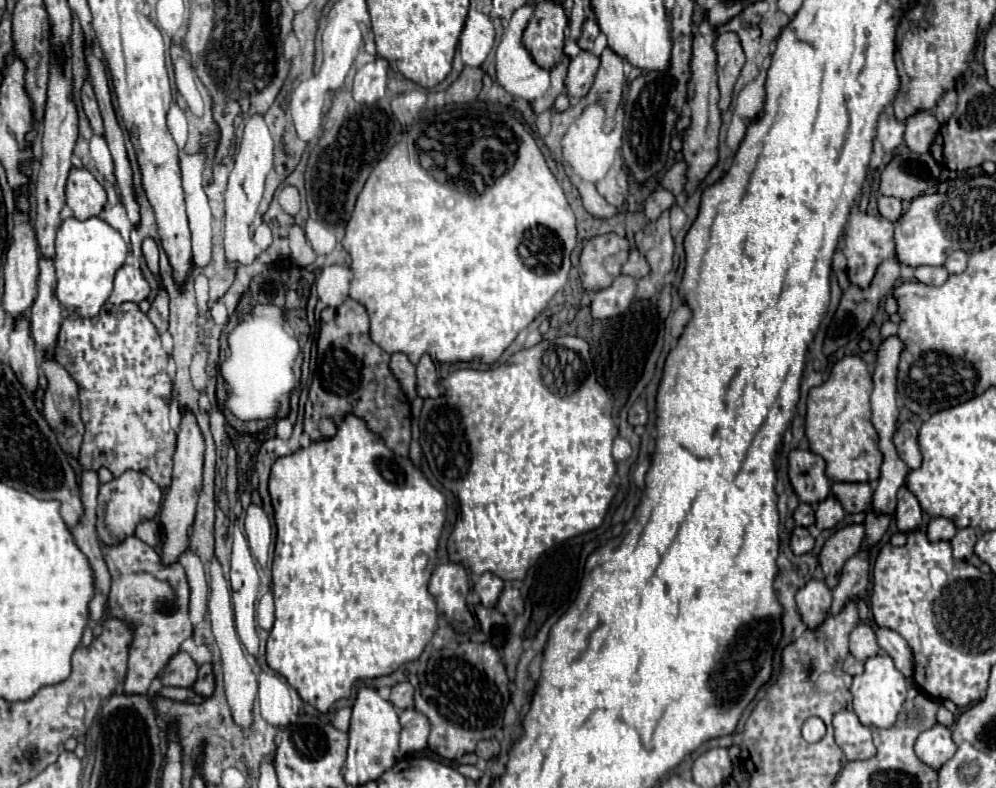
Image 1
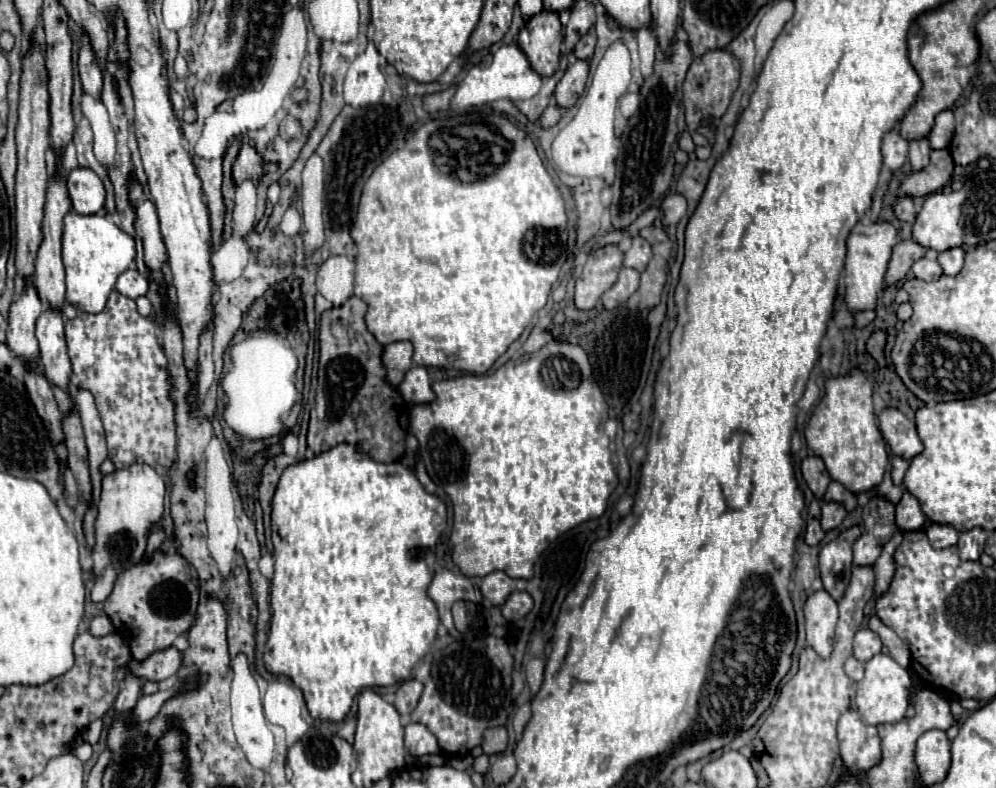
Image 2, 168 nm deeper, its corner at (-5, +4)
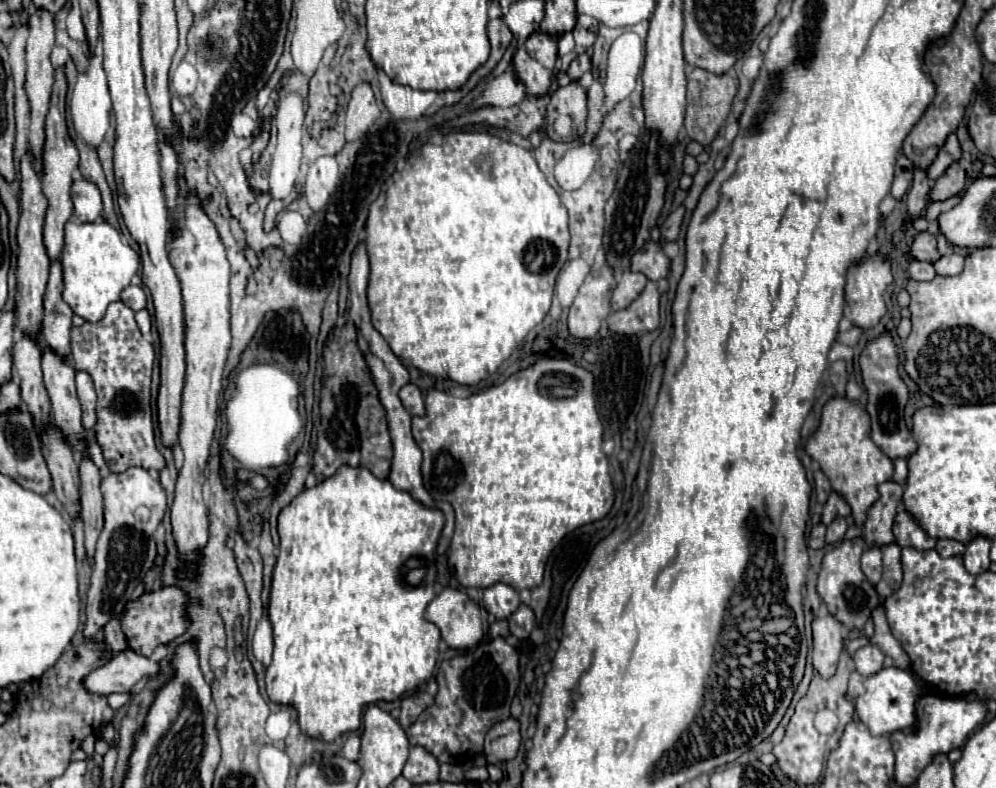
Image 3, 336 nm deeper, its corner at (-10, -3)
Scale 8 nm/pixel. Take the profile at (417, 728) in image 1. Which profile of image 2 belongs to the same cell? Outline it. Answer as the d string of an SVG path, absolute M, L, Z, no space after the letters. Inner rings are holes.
M409 722L405 726L405 748L411 756L423 756L423 754L437 754L437 738L431 734L431 730L425 724Z

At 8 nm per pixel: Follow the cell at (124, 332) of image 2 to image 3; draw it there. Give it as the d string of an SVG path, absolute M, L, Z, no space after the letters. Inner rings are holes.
M122 301L110 303L106 315L98 323L84 323L82 327L72 327L72 361L76 369L86 371L96 387L96 425L94 439L104 453L104 461L112 473L122 473L128 467L144 467L144 469L164 469L166 461L156 449L154 443L154 427L152 427L152 411L150 411L150 375L154 365L154 347L144 341L136 321L134 311L126 307Z

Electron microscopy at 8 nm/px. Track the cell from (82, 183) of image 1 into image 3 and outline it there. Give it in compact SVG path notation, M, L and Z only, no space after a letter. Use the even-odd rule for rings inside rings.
M86 179L72 183L72 203L74 203L74 217L82 223L92 223L102 215L102 197L94 183Z

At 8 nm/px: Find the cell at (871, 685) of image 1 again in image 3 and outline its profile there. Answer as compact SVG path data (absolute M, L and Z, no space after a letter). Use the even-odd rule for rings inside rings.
M886 667L878 671L876 675L868 677L864 681L866 693L854 701L856 713L862 723L870 729L872 735L890 735L894 731L902 731L914 725L916 715L914 715L914 703L920 695L918 685L912 677L910 671L902 671L898 667Z

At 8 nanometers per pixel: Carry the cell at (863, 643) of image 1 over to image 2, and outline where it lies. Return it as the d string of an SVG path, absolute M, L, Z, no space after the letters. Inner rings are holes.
M859 628L855 638L853 638L853 650L855 650L855 656L857 660L861 662L867 662L869 658L873 658L877 652L881 652L881 638L879 634L875 634L873 630L869 628Z

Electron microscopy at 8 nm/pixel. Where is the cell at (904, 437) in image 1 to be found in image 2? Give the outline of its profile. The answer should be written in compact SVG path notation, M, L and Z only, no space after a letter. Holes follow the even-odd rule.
M895 408L883 410L879 416L879 428L893 454L899 454L899 456L905 456L907 460L911 460L923 452L923 444L917 436L915 422L911 422L899 410L895 410Z

